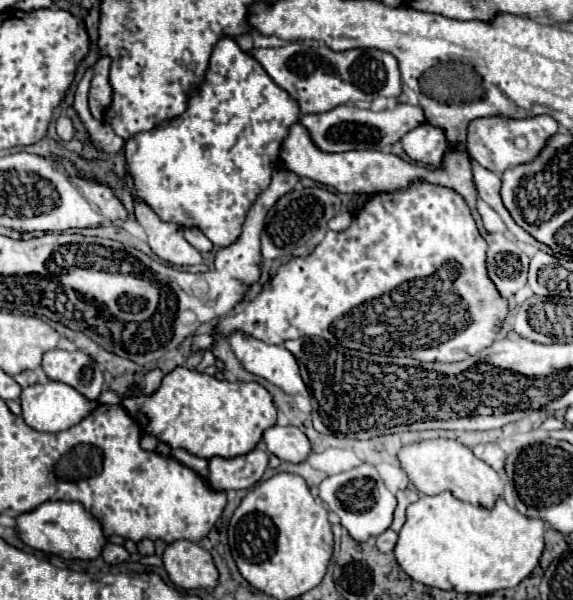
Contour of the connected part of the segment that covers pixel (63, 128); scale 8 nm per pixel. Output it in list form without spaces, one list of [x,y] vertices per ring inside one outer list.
[[[61,115],[61,117],[57,119],[57,135],[59,135],[59,139],[63,139],[63,141],[71,141],[71,139],[73,139],[75,129],[73,129],[73,123],[71,123],[69,117]]]

